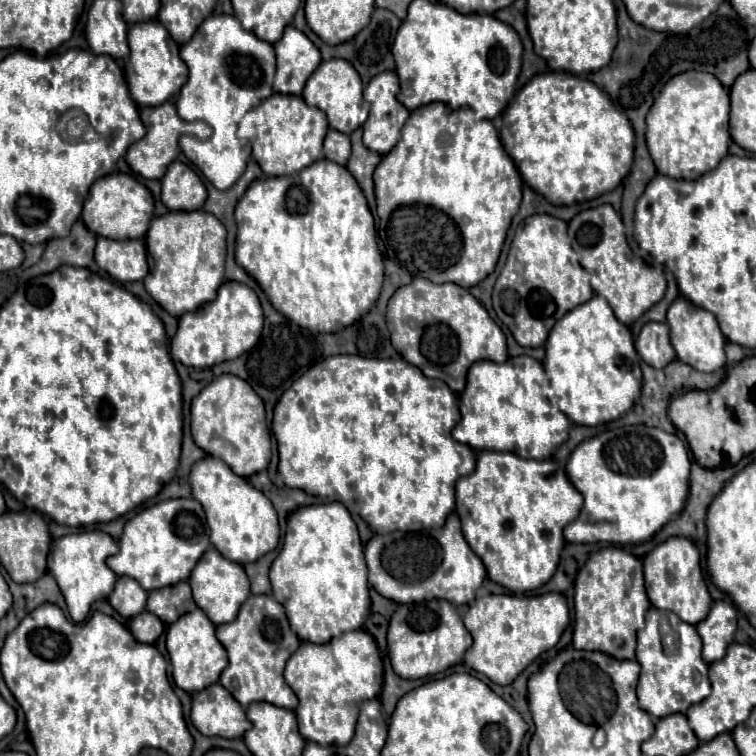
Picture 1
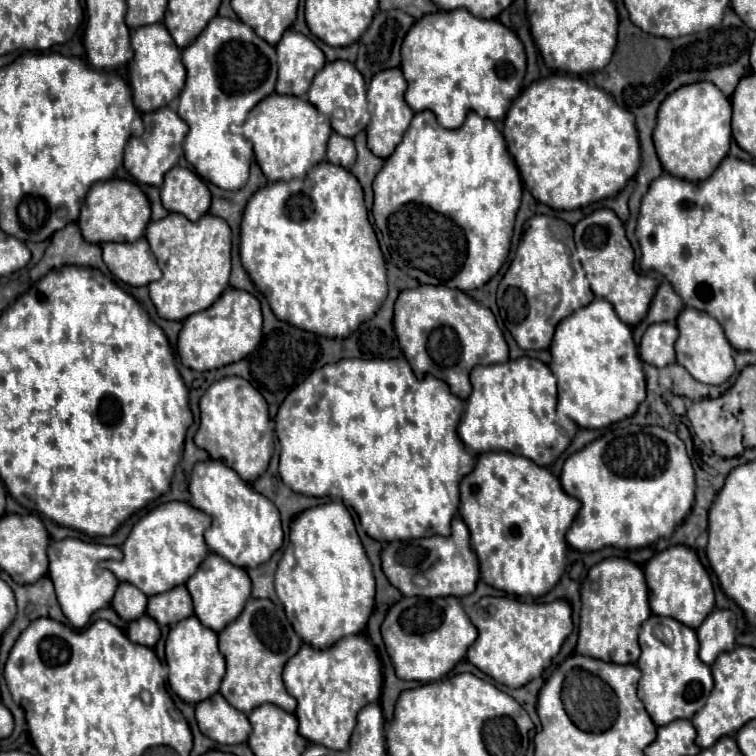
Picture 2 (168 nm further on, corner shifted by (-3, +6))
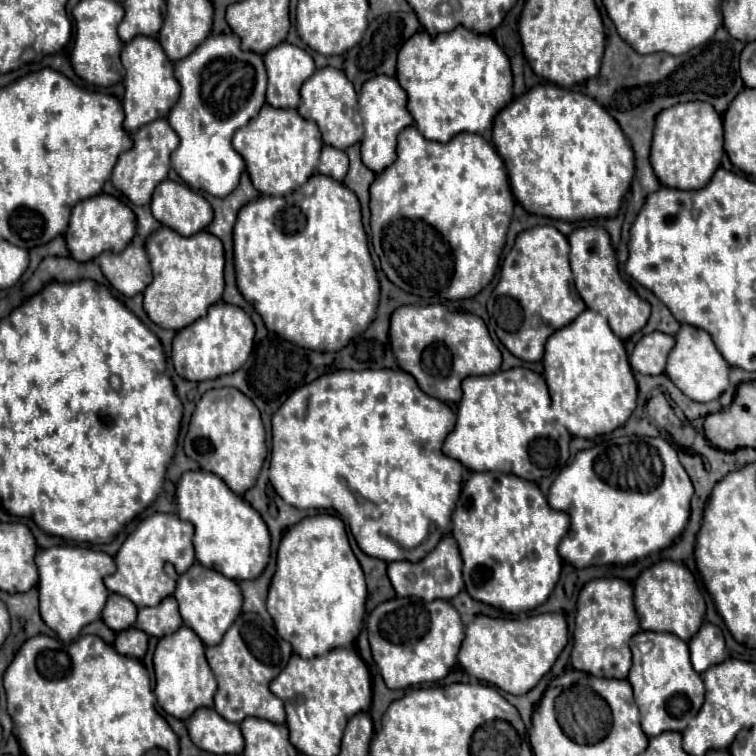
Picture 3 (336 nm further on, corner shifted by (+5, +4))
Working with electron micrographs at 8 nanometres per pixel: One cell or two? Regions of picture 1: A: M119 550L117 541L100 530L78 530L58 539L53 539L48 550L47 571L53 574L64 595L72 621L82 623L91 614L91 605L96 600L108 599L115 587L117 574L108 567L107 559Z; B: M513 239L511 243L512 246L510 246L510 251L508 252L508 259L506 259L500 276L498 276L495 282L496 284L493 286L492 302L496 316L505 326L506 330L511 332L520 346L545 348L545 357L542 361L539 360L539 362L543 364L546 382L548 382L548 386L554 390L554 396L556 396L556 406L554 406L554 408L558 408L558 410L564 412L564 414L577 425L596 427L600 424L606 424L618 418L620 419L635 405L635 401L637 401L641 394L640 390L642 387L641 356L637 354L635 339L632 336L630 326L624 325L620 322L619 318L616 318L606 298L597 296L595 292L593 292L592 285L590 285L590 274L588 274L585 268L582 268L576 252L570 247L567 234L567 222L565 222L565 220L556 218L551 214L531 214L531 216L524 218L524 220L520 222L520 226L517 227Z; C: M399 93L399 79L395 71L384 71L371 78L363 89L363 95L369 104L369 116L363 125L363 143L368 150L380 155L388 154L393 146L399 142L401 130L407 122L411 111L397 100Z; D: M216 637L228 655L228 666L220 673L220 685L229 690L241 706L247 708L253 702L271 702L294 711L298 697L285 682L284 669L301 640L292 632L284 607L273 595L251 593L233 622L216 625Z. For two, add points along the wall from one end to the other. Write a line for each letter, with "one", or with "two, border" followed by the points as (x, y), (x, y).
A: one
B: two, border (595, 295), (568, 310), (548, 331), (543, 346)
C: one
D: one

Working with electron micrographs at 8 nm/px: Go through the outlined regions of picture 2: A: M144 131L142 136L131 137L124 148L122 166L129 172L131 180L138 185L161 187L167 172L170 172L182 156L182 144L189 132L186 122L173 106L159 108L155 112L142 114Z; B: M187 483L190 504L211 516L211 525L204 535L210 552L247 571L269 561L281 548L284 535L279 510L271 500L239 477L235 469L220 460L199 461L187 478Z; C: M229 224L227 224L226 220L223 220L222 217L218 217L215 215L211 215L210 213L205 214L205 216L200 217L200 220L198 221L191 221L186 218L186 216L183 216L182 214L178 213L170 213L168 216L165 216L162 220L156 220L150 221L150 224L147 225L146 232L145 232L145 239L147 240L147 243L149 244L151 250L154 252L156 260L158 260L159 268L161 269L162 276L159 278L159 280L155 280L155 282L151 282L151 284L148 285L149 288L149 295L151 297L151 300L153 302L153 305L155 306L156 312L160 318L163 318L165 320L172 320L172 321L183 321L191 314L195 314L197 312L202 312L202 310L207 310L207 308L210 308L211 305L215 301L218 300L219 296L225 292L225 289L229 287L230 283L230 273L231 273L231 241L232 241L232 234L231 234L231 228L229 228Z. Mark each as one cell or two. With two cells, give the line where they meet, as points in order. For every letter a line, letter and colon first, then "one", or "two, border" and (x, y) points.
A: one
B: one
C: one

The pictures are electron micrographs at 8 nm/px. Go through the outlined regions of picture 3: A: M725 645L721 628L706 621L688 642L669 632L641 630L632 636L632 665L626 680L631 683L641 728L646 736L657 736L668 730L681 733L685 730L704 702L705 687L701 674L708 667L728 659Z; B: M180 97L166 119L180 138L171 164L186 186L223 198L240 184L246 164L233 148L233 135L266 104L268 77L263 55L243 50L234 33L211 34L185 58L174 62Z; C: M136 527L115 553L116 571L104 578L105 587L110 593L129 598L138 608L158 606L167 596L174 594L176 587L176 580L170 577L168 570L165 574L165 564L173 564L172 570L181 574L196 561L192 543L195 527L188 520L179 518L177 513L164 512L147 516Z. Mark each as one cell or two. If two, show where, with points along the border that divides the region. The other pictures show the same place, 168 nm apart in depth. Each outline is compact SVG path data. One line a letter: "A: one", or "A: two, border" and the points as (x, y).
A: two, border (688, 642), (689, 659), (692, 666), (700, 674)
B: one
C: one

